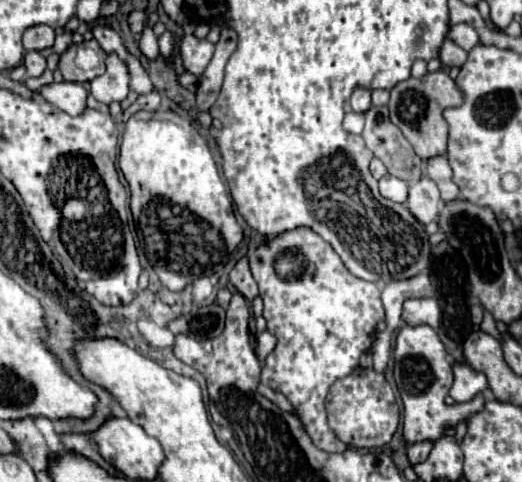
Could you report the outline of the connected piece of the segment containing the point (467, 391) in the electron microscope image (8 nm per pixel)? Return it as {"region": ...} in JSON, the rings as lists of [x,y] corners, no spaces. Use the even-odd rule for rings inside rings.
{"region":[[[456,362],[452,366],[454,370],[454,384],[450,388],[450,396],[456,402],[468,402],[472,400],[478,392],[484,392],[488,388],[488,380],[482,372],[474,370],[466,362]]]}

